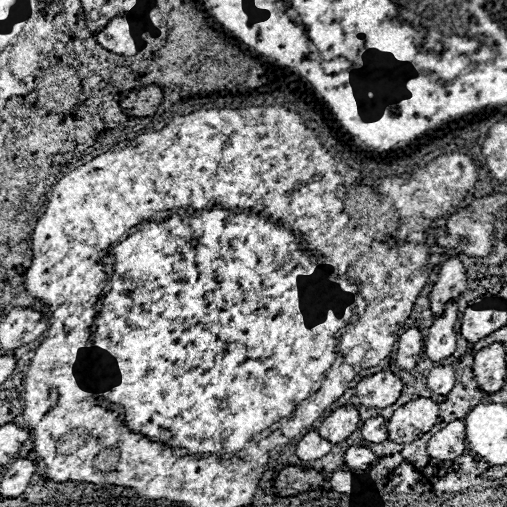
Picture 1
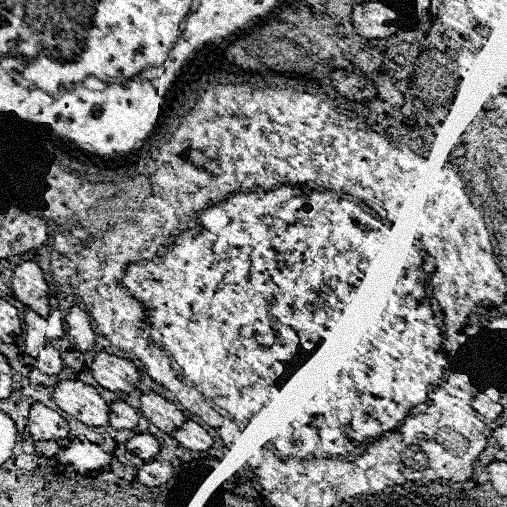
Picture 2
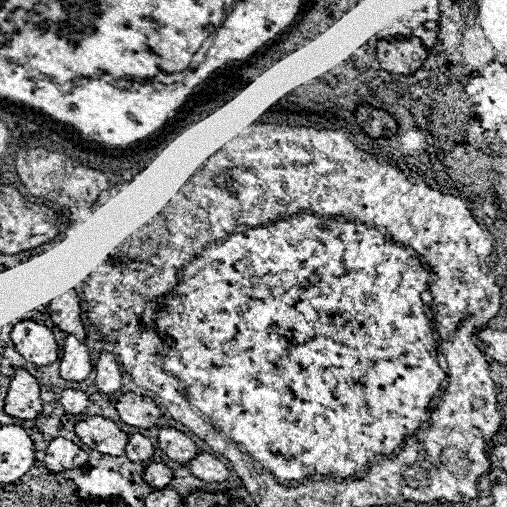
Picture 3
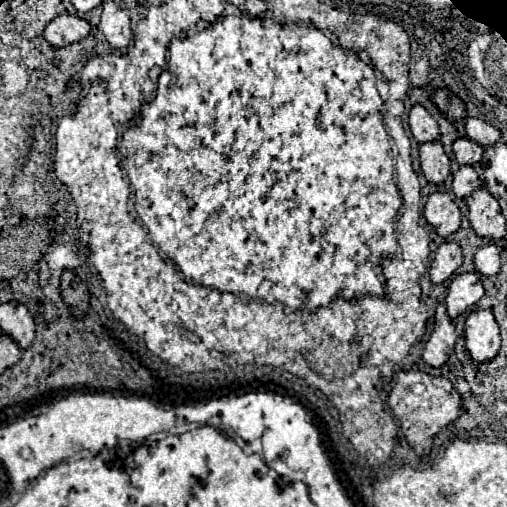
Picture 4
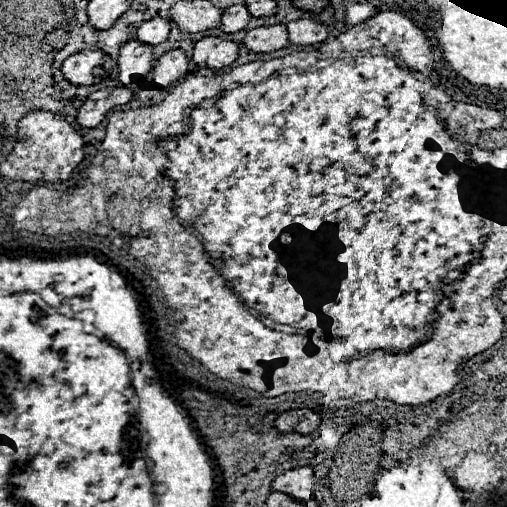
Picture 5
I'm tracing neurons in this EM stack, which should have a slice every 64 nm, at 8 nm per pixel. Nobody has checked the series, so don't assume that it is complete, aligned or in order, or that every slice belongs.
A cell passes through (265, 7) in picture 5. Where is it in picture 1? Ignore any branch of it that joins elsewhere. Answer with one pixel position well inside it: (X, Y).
(357, 458)

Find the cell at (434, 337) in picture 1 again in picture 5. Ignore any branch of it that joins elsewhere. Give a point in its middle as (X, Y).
(136, 58)

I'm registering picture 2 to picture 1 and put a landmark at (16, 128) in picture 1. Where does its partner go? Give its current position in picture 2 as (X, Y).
(500, 122)

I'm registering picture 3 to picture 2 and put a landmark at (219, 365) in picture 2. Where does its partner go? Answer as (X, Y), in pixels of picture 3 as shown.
(237, 396)

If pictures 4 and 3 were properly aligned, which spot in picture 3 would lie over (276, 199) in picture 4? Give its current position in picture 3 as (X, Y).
(278, 322)

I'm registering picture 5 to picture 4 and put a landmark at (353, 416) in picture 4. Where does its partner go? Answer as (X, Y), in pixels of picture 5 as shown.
(66, 222)

